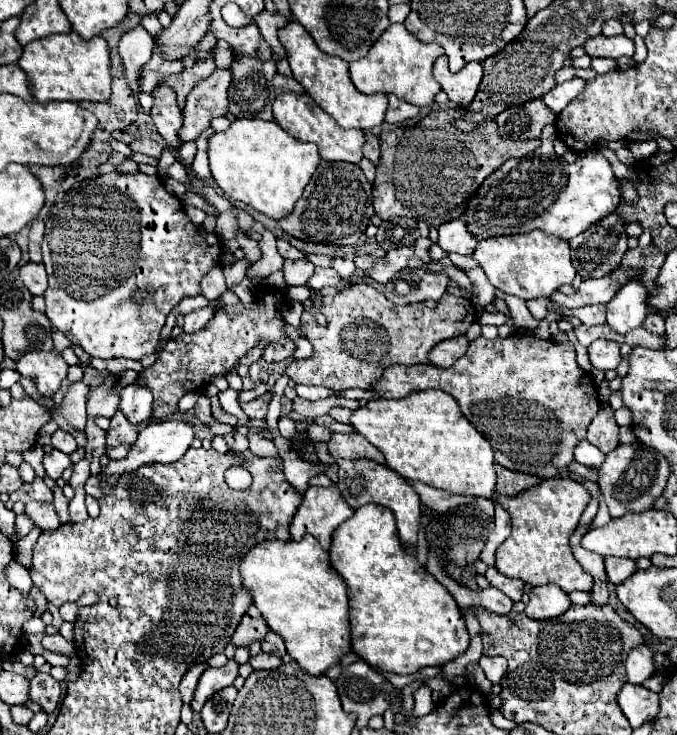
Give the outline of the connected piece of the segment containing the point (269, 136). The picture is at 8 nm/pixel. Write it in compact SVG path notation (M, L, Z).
M236 118L228 130L208 138L208 162L212 178L228 198L280 220L292 212L320 156L316 144L294 140L276 122Z

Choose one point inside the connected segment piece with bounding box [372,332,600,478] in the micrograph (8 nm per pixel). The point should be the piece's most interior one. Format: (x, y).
(532, 402)

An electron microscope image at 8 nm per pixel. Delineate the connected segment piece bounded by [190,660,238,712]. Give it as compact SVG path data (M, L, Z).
M228 660L226 666L222 668L206 668L206 672L202 674L198 686L196 686L196 692L194 692L194 698L190 702L192 710L194 712L200 712L202 706L206 704L206 700L216 694L218 690L230 686L238 676L238 664L234 660Z

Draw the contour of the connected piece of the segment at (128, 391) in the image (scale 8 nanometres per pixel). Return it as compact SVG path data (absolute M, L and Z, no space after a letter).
M138 384L126 386L122 392L122 400L120 400L118 410L128 418L130 424L142 426L150 418L152 392L144 390L144 386L138 386Z

